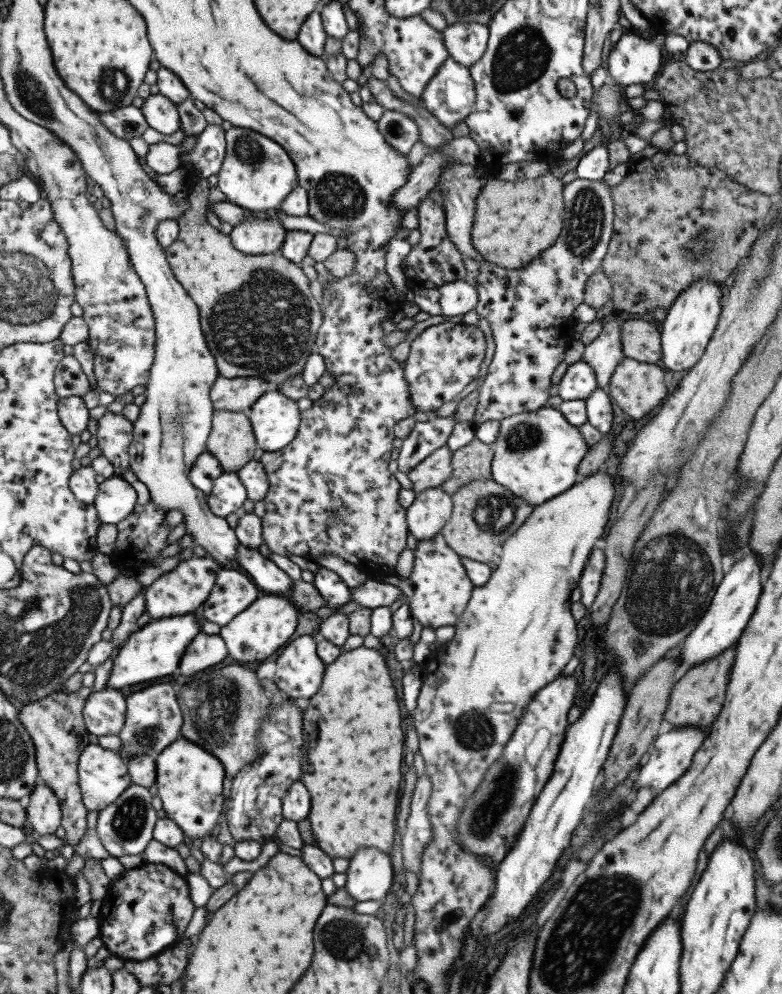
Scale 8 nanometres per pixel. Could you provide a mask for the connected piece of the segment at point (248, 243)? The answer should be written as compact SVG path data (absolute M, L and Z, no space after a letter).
M277 211L253 212L252 219L243 219L229 233L235 248L248 255L280 253L287 228Z

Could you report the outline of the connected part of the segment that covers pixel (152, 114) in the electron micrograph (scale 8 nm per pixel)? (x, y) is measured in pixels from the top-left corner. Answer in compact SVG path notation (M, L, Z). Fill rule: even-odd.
M158 93L147 98L141 110L150 127L162 134L173 134L182 128L178 105L163 94Z

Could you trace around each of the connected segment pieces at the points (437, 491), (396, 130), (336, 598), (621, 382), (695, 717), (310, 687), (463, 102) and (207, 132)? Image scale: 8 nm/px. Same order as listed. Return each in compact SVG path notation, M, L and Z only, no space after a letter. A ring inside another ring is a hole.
M439 487L414 493L414 501L406 511L407 528L417 542L427 540L440 532L451 512L451 497Z
M383 110L377 130L397 152L406 155L419 140L418 128L412 118L399 111Z
M319 568L314 576L315 587L326 598L326 606L329 608L341 608L352 600L352 588L349 587L338 573L330 568Z
M623 358L612 370L605 391L611 402L615 402L627 416L633 420L639 420L648 412L656 410L668 396L668 378L669 374L659 364Z
M731 646L717 656L694 664L677 682L674 682L663 713L663 719L667 720L673 726L673 729L699 727L705 729L707 734L711 721L719 714L723 706L727 681L734 663L734 655L734 646Z
M313 635L297 637L275 661L273 680L284 696L310 699L318 694L328 667L319 657L318 639Z
M447 58L423 89L419 100L425 110L450 130L456 122L464 122L467 114L475 110L472 84L468 68Z
M208 124L194 149L185 153L184 160L201 178L218 176L226 159L227 145L226 131L218 124Z

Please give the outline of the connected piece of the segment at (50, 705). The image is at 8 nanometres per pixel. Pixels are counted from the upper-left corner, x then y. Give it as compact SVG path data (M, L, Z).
M81 687L79 692L67 693L65 690L54 692L46 698L25 704L19 710L20 719L27 727L36 744L36 756L41 780L53 788L59 797L62 808L62 827L64 840L71 846L86 838L88 808L80 787L79 761L82 752L91 744L91 732L87 728L84 708L87 699L94 693L93 687Z

